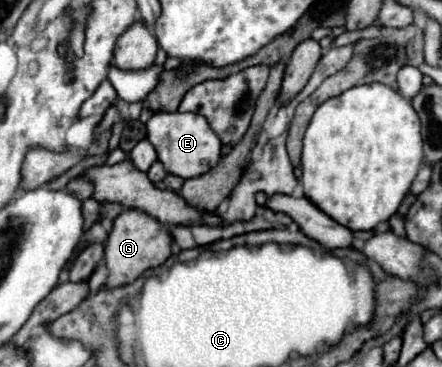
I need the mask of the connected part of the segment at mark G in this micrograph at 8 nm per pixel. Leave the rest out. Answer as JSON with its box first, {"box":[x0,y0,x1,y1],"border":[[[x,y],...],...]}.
{"box":[104,209,172,287],"border":[[[124,209],[114,219],[112,231],[108,235],[108,241],[104,245],[104,265],[106,265],[106,281],[104,287],[122,287],[132,281],[136,281],[144,271],[152,267],[160,267],[168,257],[166,257],[166,241],[168,241],[168,257],[172,253],[172,237],[168,229],[152,219],[150,215],[138,211],[138,209]]]}

